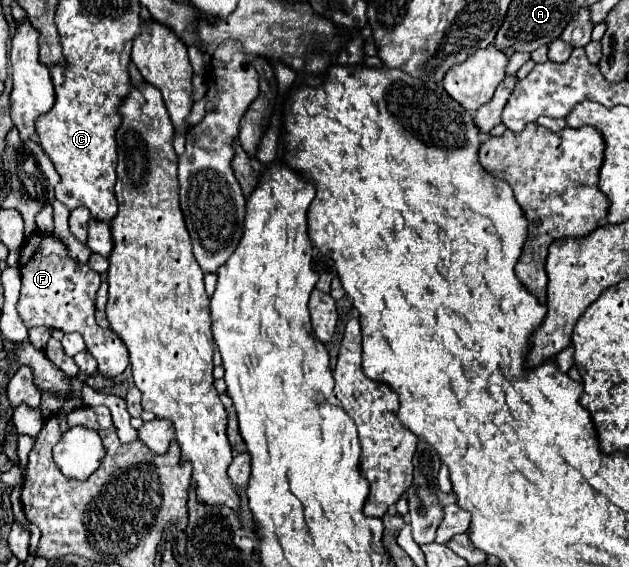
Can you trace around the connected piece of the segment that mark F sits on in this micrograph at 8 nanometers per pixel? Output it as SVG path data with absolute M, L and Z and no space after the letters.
M41 232L25 238L19 248L19 272L21 296L17 312L27 328L45 326L61 332L79 332L85 338L87 350L99 362L99 372L107 378L119 376L129 366L127 348L121 338L109 328L99 328L95 322L95 294L101 284L99 274L87 264L77 264L59 238Z

